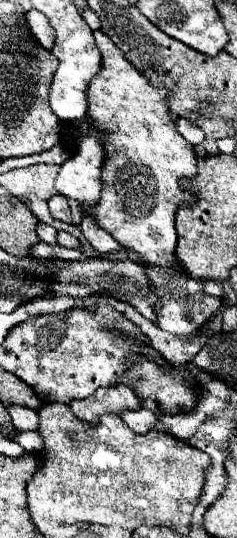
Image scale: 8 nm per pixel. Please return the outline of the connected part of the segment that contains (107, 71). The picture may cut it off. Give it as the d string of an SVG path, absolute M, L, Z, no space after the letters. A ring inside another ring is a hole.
M97 30L93 36L103 54L103 68L89 84L87 122L103 132L107 160L103 166L101 202L91 214L119 244L135 250L143 260L155 292L163 300L155 310L159 328L191 342L199 338L199 330L221 308L217 298L203 292L203 280L193 280L185 274L175 258L175 212L197 200L197 192L181 186L181 180L197 176L195 148L177 132L175 116L169 110L169 88L151 86L107 34Z

